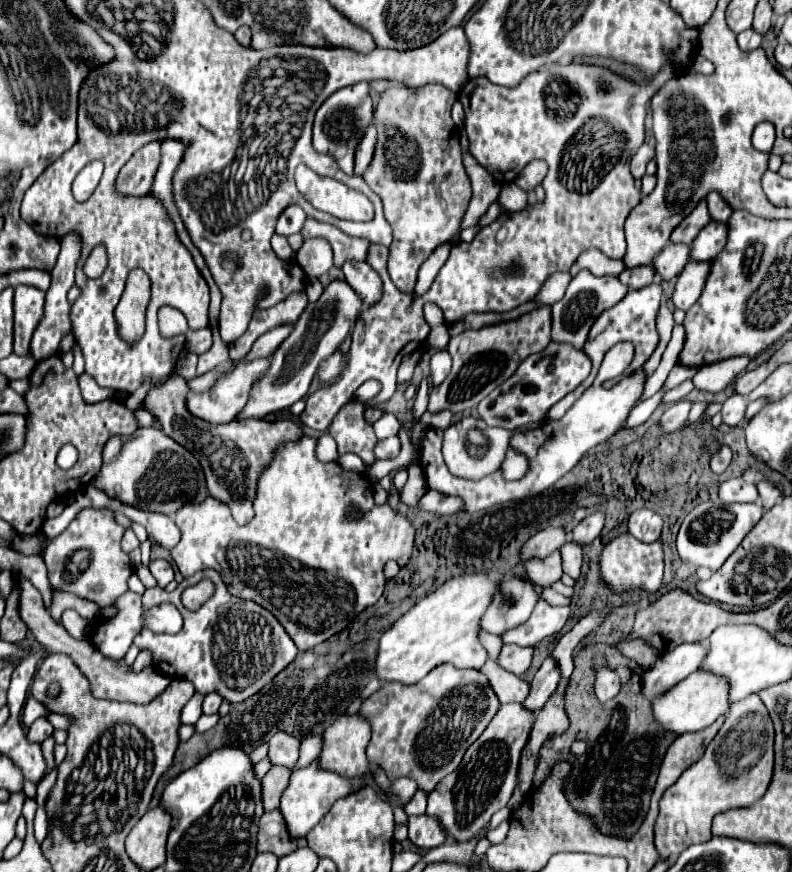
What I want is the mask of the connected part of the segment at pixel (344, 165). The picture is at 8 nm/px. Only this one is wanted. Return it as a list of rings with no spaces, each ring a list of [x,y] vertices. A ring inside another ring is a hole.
[[[358,82],[336,90],[326,98],[326,102],[316,112],[314,136],[312,136],[314,150],[332,156],[344,174],[354,174],[354,154],[366,128],[372,124],[372,114],[374,108],[372,108],[368,82]]]

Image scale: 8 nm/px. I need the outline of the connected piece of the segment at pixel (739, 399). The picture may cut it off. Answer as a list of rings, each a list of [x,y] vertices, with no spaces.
[[[736,394],[736,396],[728,398],[728,400],[724,402],[724,406],[722,406],[722,420],[724,420],[724,424],[730,426],[730,428],[738,426],[740,420],[744,418],[746,406],[748,406],[748,398],[746,398],[746,396]]]

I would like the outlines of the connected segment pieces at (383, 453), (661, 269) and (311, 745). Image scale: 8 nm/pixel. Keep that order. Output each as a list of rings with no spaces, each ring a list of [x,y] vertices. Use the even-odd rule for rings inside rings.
[[[398,436],[386,438],[386,440],[378,442],[376,448],[374,448],[374,454],[376,454],[378,460],[382,460],[382,458],[396,458],[398,452],[400,452],[400,440],[398,440]]]
[[[666,244],[666,248],[654,258],[654,268],[656,272],[664,278],[670,280],[682,272],[686,262],[690,260],[690,246],[688,244]]]
[[[312,734],[312,736],[306,736],[302,740],[302,756],[298,760],[298,764],[294,766],[300,768],[300,766],[306,766],[310,760],[314,760],[320,752],[322,752],[322,746],[324,746],[324,736],[322,734]]]

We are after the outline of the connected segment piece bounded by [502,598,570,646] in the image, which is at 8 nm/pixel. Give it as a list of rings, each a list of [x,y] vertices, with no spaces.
[[[544,598],[538,600],[532,616],[514,630],[508,630],[502,640],[504,644],[520,644],[520,646],[534,646],[546,636],[558,634],[566,620],[570,618],[570,606],[552,606]]]

